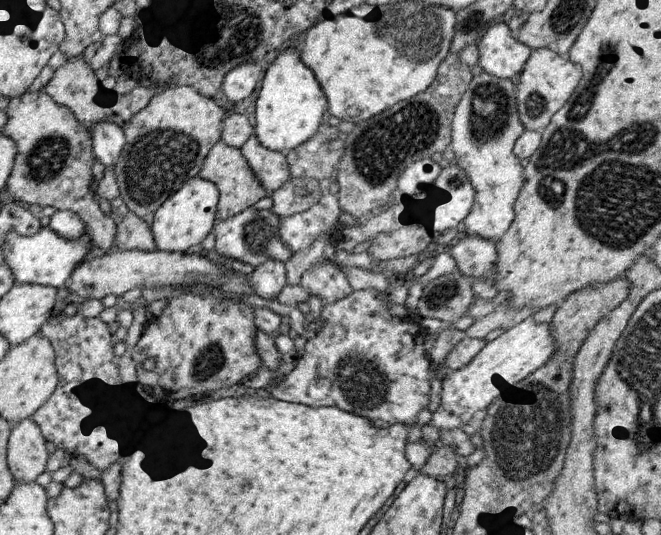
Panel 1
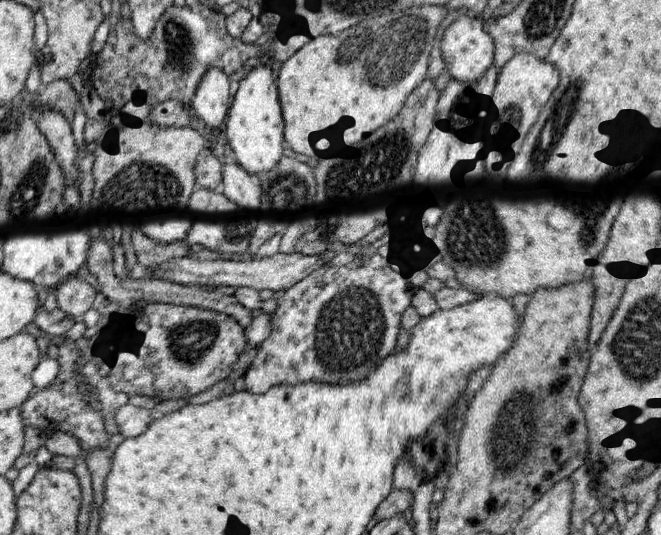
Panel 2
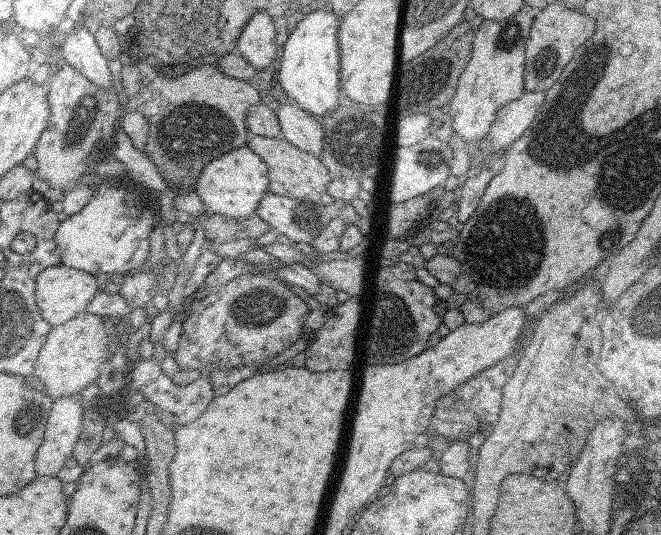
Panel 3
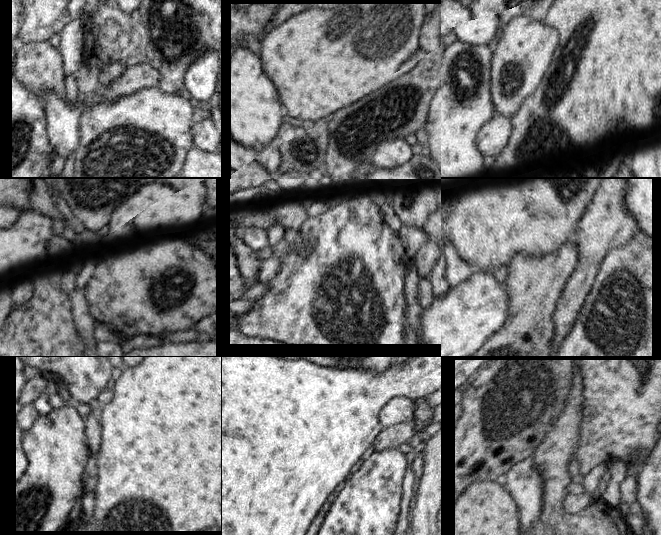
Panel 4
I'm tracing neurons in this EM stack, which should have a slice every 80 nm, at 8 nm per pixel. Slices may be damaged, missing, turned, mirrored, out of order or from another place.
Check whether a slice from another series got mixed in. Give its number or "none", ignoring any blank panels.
none

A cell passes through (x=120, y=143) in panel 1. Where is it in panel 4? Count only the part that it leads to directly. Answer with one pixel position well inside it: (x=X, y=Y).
(x=62, y=130)

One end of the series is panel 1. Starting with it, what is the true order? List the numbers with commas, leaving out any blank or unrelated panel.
1, 4, 2, 3

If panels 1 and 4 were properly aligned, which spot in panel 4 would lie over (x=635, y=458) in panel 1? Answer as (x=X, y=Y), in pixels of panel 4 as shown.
(x=624, y=417)

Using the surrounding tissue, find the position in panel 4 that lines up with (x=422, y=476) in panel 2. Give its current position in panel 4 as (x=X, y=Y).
(x=413, y=421)

